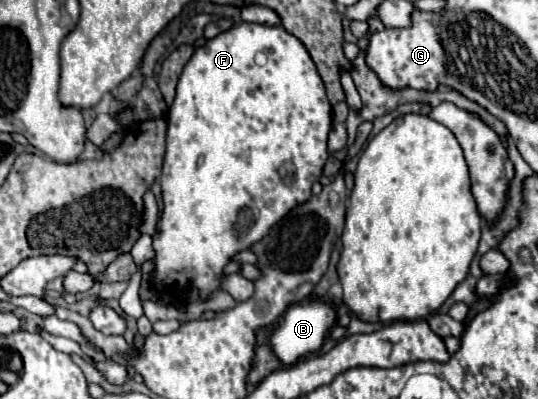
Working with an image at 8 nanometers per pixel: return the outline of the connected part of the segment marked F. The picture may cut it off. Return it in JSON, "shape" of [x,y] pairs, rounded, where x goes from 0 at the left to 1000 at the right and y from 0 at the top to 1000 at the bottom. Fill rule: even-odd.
{"shape":[[[441,50],[429,75],[411,80],[396,100],[385,100],[374,120],[366,120],[348,155],[333,211],[329,211],[329,241],[314,271],[310,286],[310,381],[307,381],[307,406],[303,406],[303,436],[299,436],[299,466],[303,466],[303,506],[307,526],[296,556],[296,576],[284,591],[284,622],[288,622],[288,682],[284,682],[284,707],[299,722],[325,722],[333,737],[340,737],[355,712],[370,722],[374,742],[385,742],[392,727],[407,722],[411,707],[411,682],[414,667],[429,652],[429,642],[441,627],[459,627],[470,607],[485,602],[500,571],[522,551],[541,521],[552,511],[563,511],[578,491],[578,466],[582,456],[593,451],[600,411],[612,391],[608,376],[608,336],[615,321],[615,261],[604,236],[604,216],[597,190],[589,185],[589,170],[559,110],[545,85],[530,80],[526,65],[496,65],[496,60],[470,60],[470,55],[448,55]],[[340,682],[351,682],[351,702],[336,697]]]}

